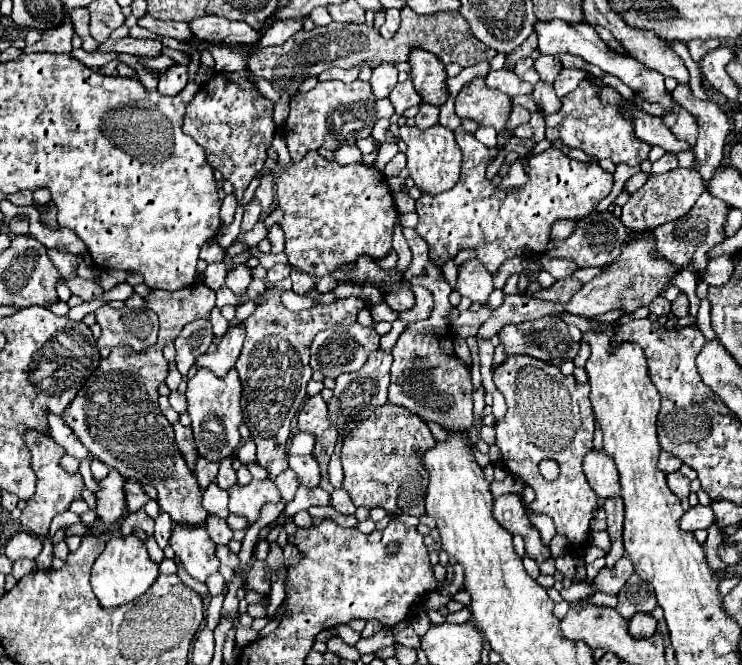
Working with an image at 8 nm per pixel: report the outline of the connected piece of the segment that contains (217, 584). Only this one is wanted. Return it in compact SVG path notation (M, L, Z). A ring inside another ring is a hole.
M219 572L211 574L205 584L207 584L211 596L219 596L219 594L223 594L223 590L225 590L225 580L223 580L223 576L221 576Z

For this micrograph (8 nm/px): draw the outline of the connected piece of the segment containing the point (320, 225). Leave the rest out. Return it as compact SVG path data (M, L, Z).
M307 152L301 162L279 174L275 196L285 214L279 222L285 232L285 254L297 270L323 278L361 254L379 260L391 250L397 208L385 176L373 166L361 162L341 166L317 152Z

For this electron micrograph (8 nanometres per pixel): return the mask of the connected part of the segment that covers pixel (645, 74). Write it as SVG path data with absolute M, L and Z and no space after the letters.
M551 20L551 22L537 22L535 24L535 32L539 34L539 52L541 54L553 54L553 56L559 56L563 52L567 54L573 54L573 56L579 56L583 58L585 62L601 68L603 72L607 74L613 74L617 76L623 84L627 84L633 92L639 94L639 98L651 102L651 104L659 104L663 108L663 114L669 112L671 104L675 104L671 92L665 88L665 78L659 76L659 72L647 68L643 62L635 60L633 56L621 56L617 52L613 52L603 40L601 36L595 32L595 28L587 22L579 22L579 24L567 24L563 20Z

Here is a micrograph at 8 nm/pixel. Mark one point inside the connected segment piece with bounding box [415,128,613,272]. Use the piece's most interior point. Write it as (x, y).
(474, 214)

